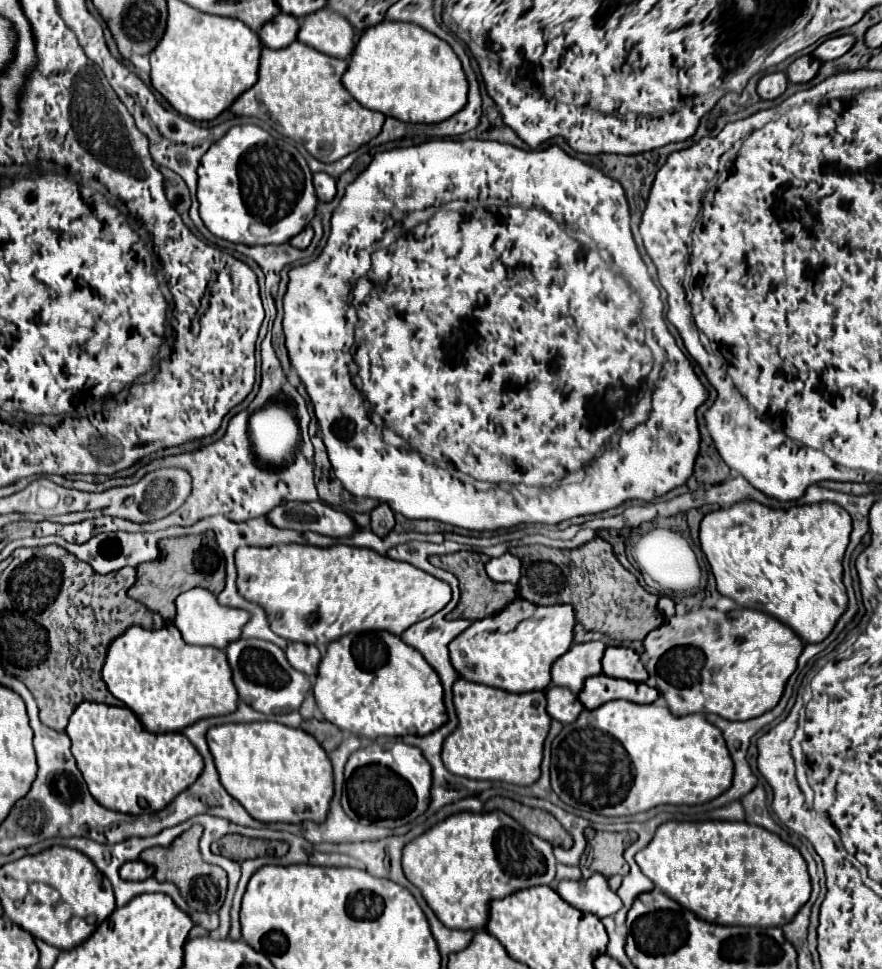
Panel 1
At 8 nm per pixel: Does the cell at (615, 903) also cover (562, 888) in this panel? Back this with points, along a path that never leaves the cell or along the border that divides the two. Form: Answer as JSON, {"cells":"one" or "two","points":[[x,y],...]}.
{"cells":"one","points":[[613,902]]}

